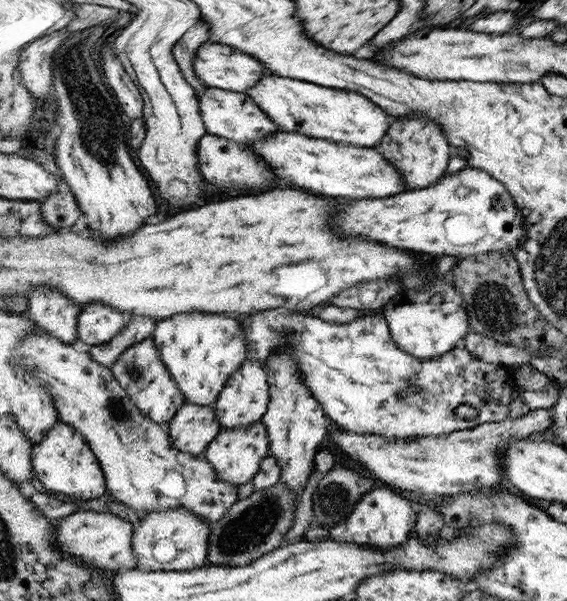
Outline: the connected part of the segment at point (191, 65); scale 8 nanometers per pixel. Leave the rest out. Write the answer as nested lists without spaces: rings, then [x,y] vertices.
[[[204,18],[200,22],[201,25],[198,24],[195,29],[189,31],[173,48],[175,60],[179,62],[188,81],[199,94],[211,86],[199,78],[199,74],[195,70],[195,59],[197,59],[197,53],[199,53],[201,46],[212,40],[211,23],[205,21]]]

